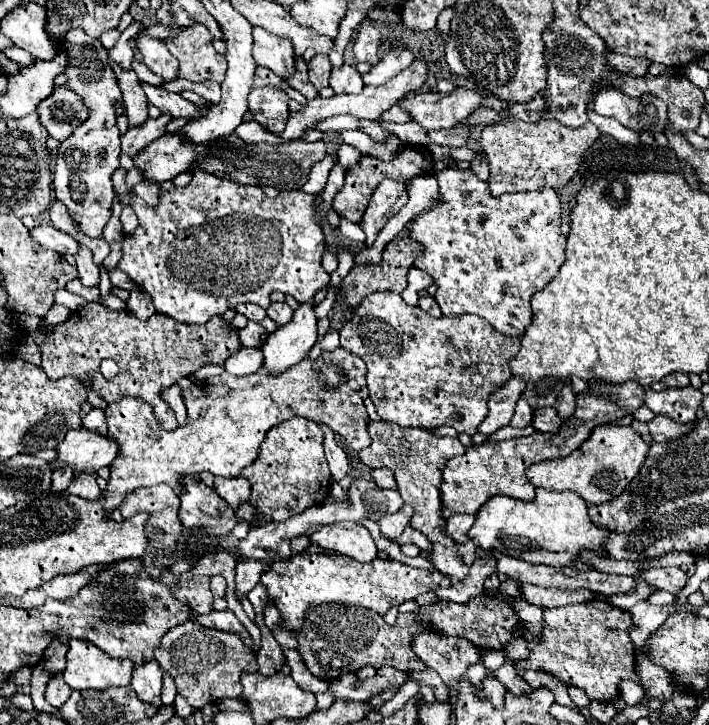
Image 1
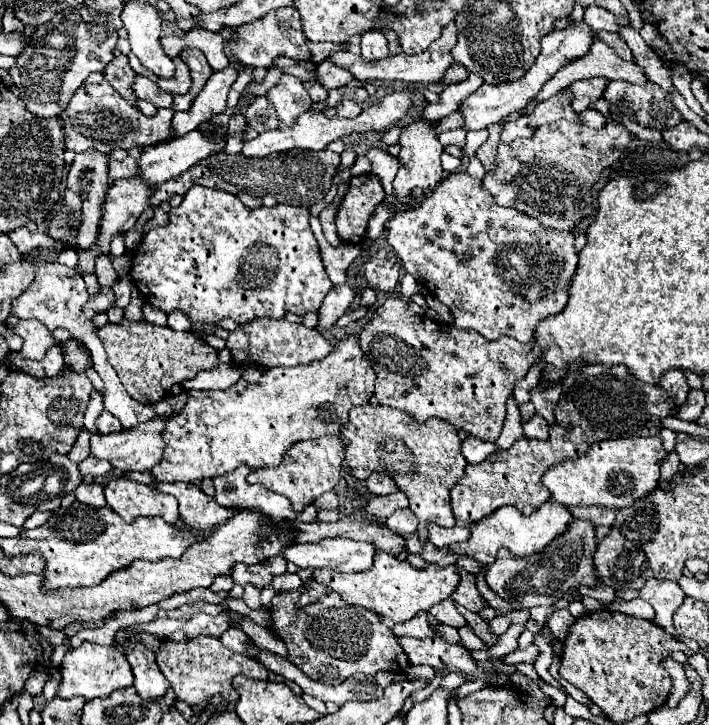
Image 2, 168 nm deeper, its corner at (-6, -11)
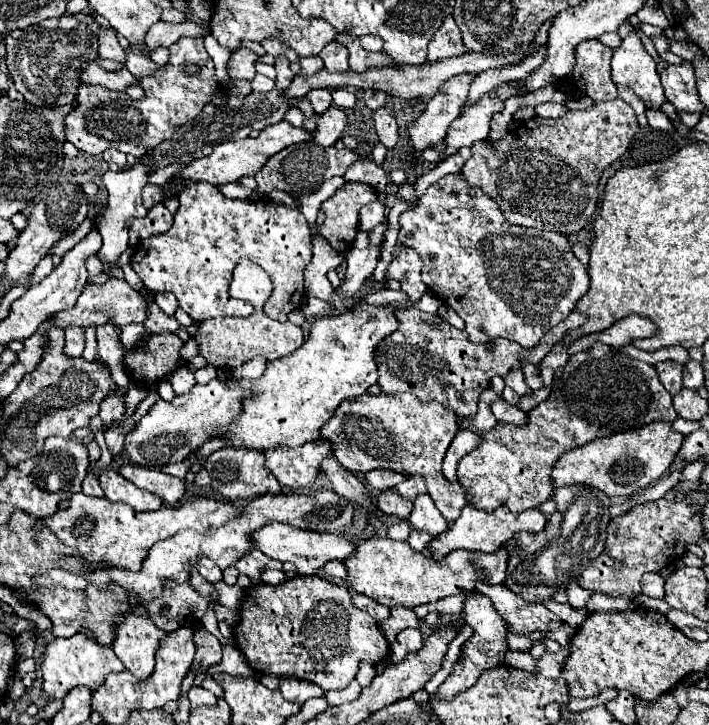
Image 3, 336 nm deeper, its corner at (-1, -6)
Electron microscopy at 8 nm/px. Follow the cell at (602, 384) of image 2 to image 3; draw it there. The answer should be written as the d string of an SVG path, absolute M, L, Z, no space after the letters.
M594 343L590 351L582 351L568 359L560 379L552 383L550 397L540 405L536 405L528 413L528 417L530 423L524 427L502 427L502 423L498 423L490 433L482 433L482 443L458 463L456 475L458 475L458 483L466 489L468 505L482 511L494 511L500 505L506 505L514 513L540 507L546 499L554 495L550 469L562 453L598 437L638 429L654 421L674 421L678 419L678 413L674 411L672 397L662 387L658 373L652 365L616 355L604 343Z

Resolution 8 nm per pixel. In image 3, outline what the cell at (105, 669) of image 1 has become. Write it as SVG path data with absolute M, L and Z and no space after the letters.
M78 633L68 639L56 639L54 643L46 645L44 649L44 661L42 661L42 689L52 699L62 699L66 691L70 691L76 685L86 685L90 691L96 691L96 687L102 687L106 681L106 675L120 673L126 667L122 667L122 661L114 655L110 647L102 647L100 643L94 643L86 635Z

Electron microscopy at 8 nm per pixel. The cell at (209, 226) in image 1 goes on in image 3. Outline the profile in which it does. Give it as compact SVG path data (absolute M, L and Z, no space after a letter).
M194 183L194 187L186 187L186 191L178 195L178 201L180 207L174 213L174 225L166 233L156 233L148 239L142 239L134 247L136 251L132 255L132 269L138 273L150 293L156 295L162 291L172 291L180 307L194 321L204 321L210 317L248 317L254 307L248 301L232 299L228 295L228 287L236 263L240 259L250 259L260 265L274 283L274 291L264 305L264 311L272 319L286 321L290 311L302 307L306 299L304 269L312 259L312 235L300 211L270 201L234 201L224 197L218 187L210 187L210 183Z

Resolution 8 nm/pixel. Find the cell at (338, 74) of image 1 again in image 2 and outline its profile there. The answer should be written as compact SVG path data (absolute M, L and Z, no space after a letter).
M341 100L339 104L337 104L337 116L341 116L341 118L355 118L355 116L359 116L361 114L361 106L357 104L357 102L351 102L351 100Z

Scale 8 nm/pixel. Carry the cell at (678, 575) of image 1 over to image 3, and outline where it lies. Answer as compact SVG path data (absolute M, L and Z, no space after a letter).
M646 573L642 575L642 593L648 595L648 597L654 597L654 599L664 599L664 577L660 573Z

